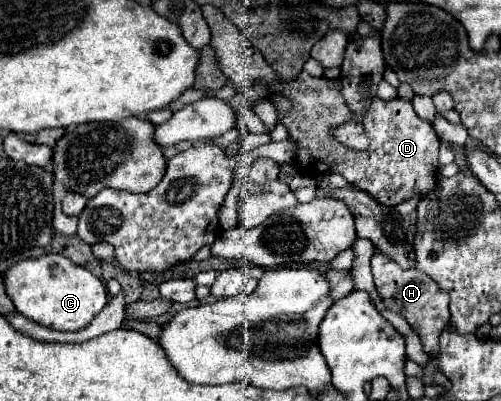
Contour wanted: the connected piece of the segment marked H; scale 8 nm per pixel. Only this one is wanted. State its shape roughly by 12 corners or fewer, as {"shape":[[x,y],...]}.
{"shape":[[372,256],[376,292],[436,352],[448,296],[416,268]]}

